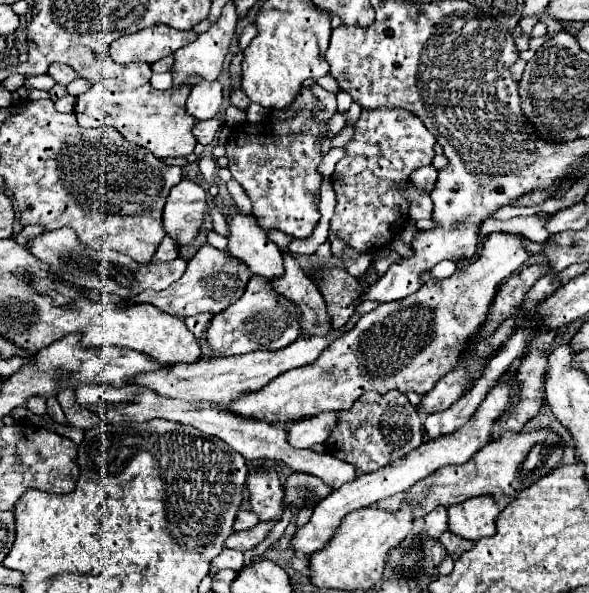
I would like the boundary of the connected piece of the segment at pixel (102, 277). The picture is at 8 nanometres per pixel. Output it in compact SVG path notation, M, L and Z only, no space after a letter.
M58 228L52 232L42 232L36 238L28 240L26 248L40 262L48 264L48 272L54 274L56 278L70 282L78 288L98 290L104 294L116 294L122 300L134 298L138 294L138 286L150 286L154 290L162 290L162 286L174 284L186 270L186 262L180 256L172 262L140 264L140 262L134 262L132 258L112 252L112 250L102 250L102 252L92 250L78 240L78 236L72 228Z

